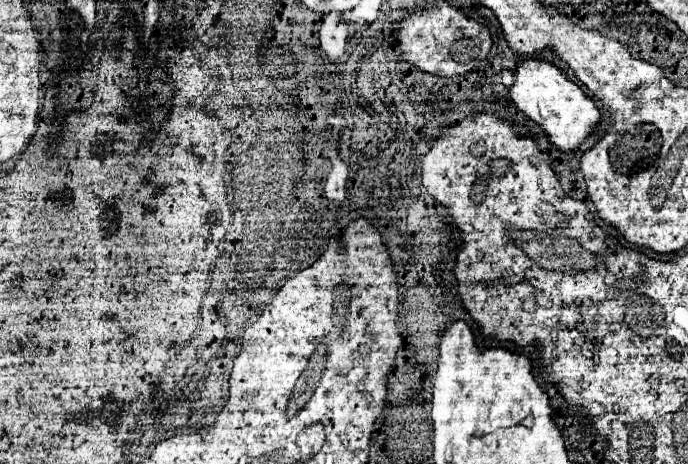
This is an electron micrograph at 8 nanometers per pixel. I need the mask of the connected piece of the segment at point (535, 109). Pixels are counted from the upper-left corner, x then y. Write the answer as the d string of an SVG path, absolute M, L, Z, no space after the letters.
M518 58L510 98L528 118L540 124L550 142L566 154L578 150L582 140L600 120L600 110L596 104L572 80L568 80L558 66L542 58Z

